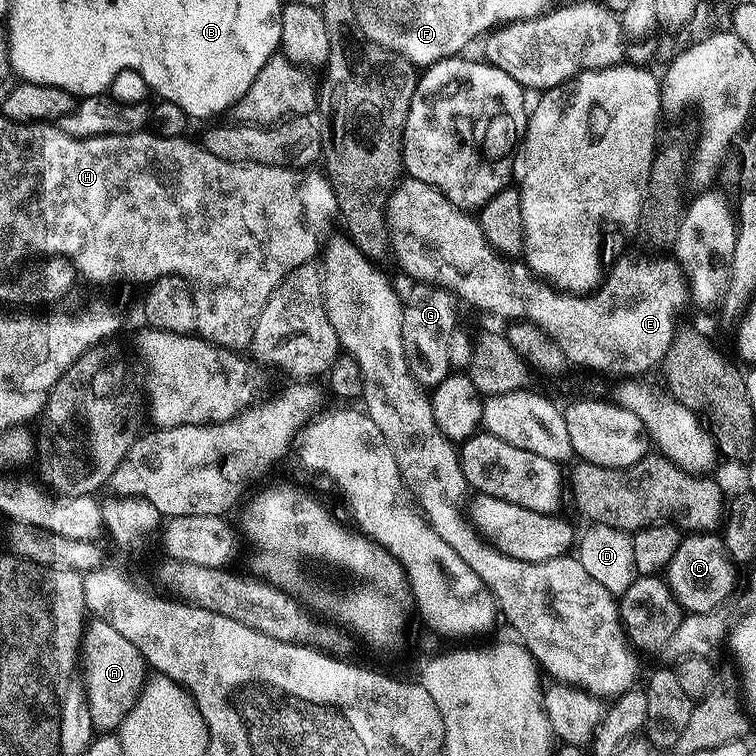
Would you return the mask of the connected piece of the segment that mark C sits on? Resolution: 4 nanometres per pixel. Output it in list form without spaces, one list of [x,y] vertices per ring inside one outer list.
[[[685,535],[678,550],[674,550],[668,559],[666,587],[685,613],[713,612],[733,595],[732,576],[728,573],[728,566],[730,567],[729,561],[715,535]]]

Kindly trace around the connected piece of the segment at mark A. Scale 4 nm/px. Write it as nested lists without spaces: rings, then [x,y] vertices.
[[[93,619],[86,628],[86,639],[82,644],[83,651],[88,651],[86,668],[88,674],[83,677],[88,689],[88,705],[93,729],[100,732],[111,732],[119,729],[121,722],[136,707],[150,672],[146,667],[143,654],[127,638],[122,638],[118,630],[106,620]]]

